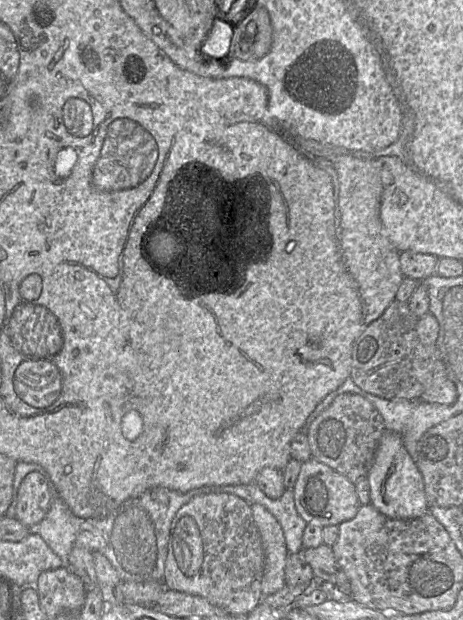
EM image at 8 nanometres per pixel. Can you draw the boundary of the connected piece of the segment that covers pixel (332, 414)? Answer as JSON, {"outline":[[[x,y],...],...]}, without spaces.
{"outline":[[[342,393],[317,416],[308,429],[312,458],[355,484],[361,478],[367,478],[385,429],[383,417],[373,404],[359,394]]]}

